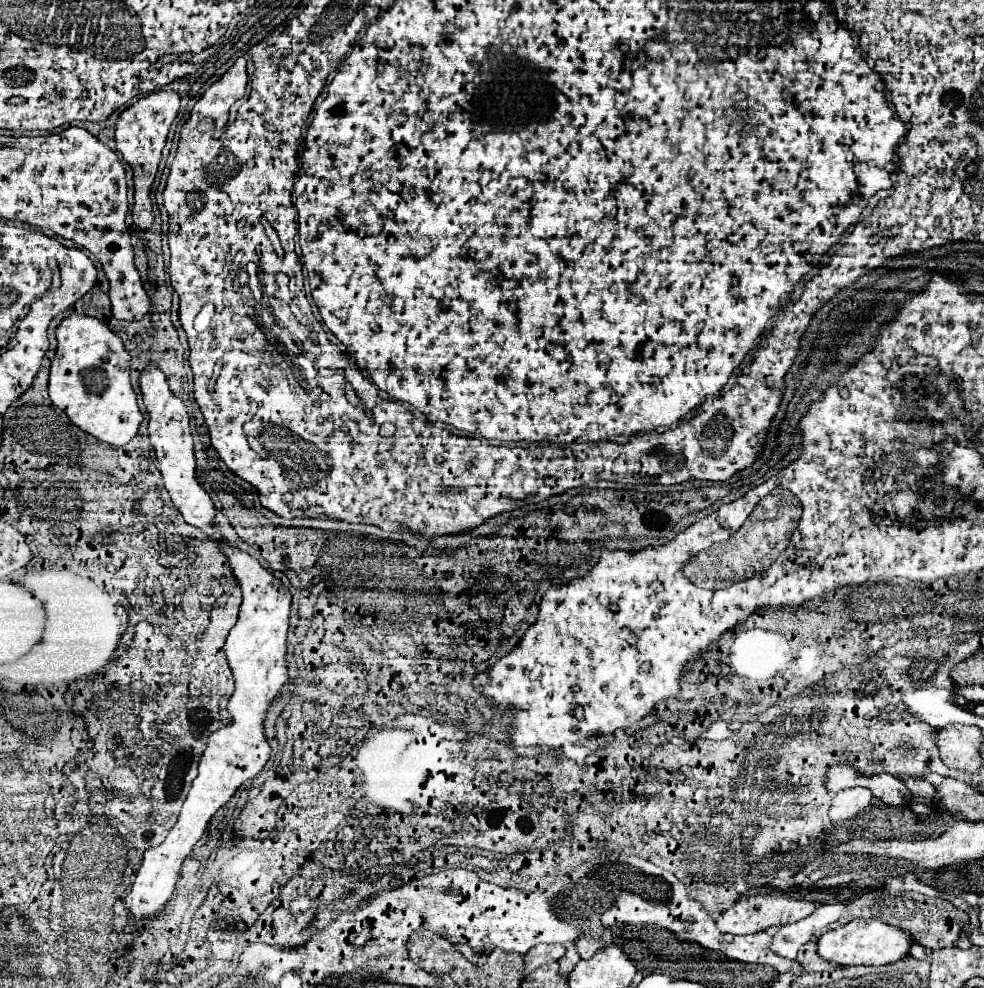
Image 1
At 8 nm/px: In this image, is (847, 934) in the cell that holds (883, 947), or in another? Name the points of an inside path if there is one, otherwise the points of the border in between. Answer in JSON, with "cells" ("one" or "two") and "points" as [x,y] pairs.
{"cells":"one","points":[[865,933]]}

